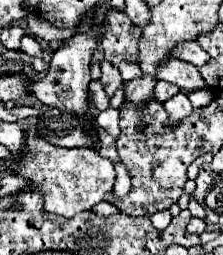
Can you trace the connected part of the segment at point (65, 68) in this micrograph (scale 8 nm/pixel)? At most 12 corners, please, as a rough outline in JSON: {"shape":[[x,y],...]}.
{"shape":[[100,20],[56,50],[50,72],[28,80],[46,106],[90,120],[90,60]]}

